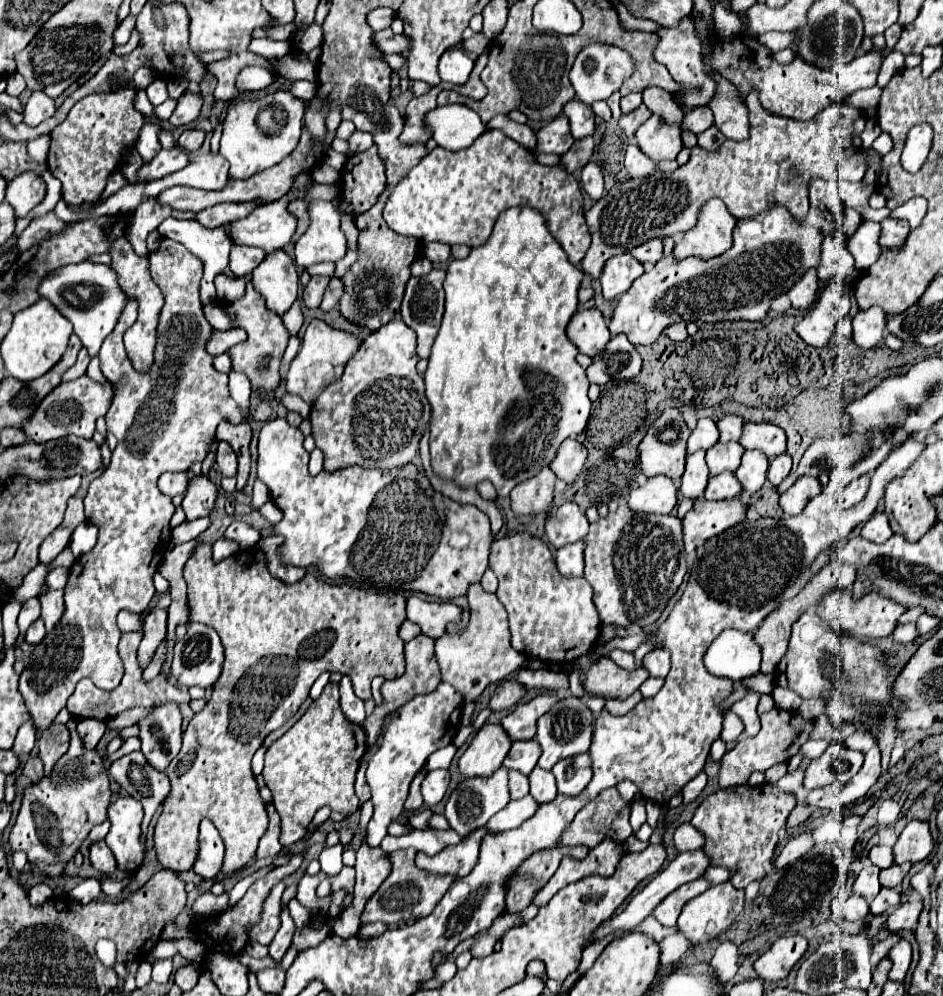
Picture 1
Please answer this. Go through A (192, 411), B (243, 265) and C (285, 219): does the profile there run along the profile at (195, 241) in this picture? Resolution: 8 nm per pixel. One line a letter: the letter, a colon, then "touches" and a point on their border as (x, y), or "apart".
A: touches (196, 257)
B: touches (228, 255)
C: touches (229, 234)

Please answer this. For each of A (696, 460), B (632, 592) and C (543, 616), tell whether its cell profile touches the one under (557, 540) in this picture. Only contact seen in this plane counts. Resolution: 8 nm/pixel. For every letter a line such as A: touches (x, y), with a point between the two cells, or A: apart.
A: apart
B: touches (588, 532)
C: touches (548, 544)

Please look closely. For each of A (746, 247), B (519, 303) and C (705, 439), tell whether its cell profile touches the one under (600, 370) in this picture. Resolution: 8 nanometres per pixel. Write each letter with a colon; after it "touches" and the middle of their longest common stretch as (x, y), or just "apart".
A: touches (627, 336)
B: touches (587, 377)
C: apart

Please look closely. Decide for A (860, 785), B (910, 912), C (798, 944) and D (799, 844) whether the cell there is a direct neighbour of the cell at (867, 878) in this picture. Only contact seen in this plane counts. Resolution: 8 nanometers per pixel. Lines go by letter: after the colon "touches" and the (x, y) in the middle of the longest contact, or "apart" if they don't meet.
A: apart
B: apart
C: apart
D: apart

